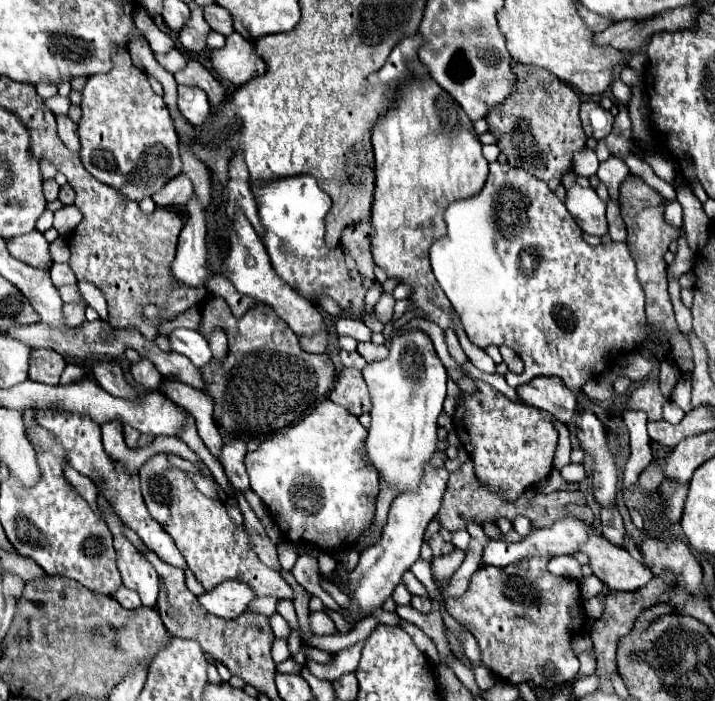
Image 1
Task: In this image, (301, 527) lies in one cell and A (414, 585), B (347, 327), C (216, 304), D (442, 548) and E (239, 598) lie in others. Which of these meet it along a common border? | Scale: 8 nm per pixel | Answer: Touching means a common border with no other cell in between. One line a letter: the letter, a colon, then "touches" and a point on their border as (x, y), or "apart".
A: apart
B: apart
C: touches (306, 413)
D: apart
E: apart

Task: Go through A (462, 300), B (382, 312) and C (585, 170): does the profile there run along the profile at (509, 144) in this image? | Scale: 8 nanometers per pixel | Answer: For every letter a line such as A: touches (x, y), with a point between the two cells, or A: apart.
A: touches (532, 175)
B: apart
C: touches (573, 157)

